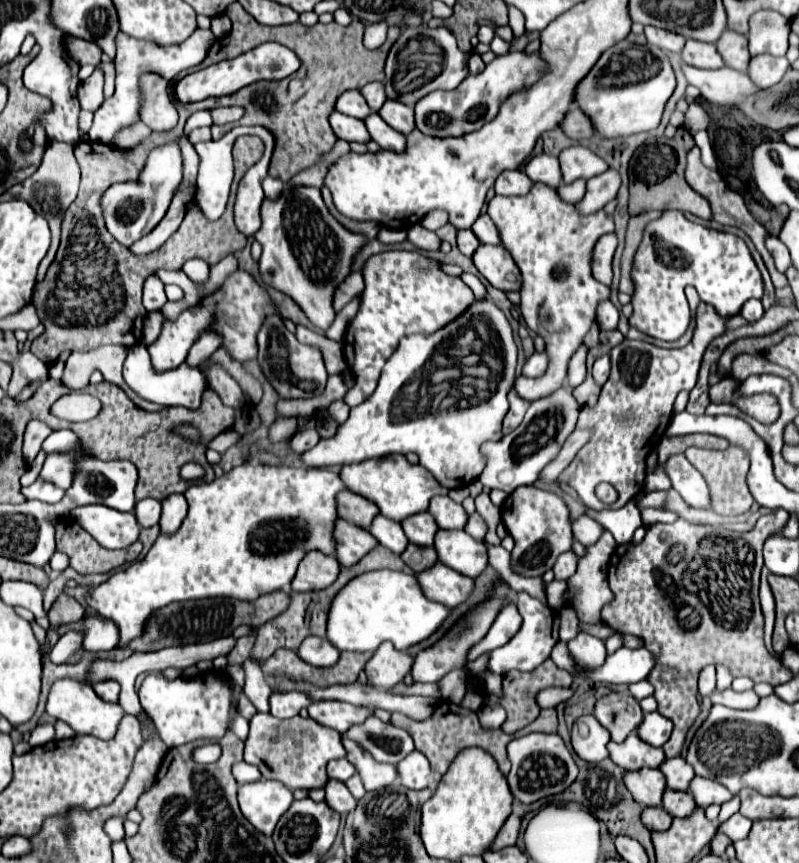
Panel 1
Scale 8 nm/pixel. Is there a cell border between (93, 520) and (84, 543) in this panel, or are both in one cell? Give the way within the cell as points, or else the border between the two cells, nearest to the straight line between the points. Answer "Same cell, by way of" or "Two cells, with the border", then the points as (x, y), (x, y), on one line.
Two cells, with the border (70, 518), (79, 523), (99, 545), (107, 549), (124, 549), (138, 540)

